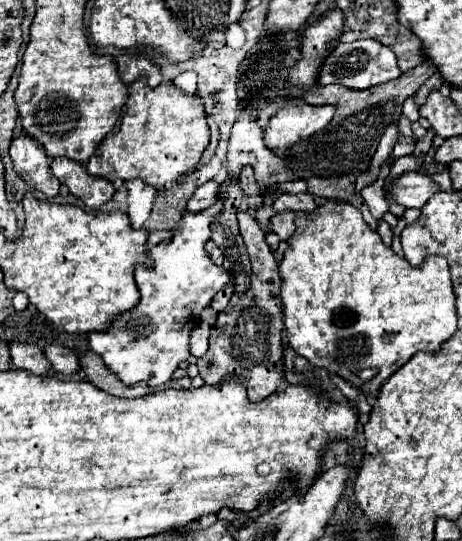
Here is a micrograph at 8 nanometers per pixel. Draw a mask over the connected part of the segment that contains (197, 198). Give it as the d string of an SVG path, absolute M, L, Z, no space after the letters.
M214 179L206 181L188 201L188 211L202 211L204 207L210 207L218 199L218 195L220 195L220 183L216 183Z

